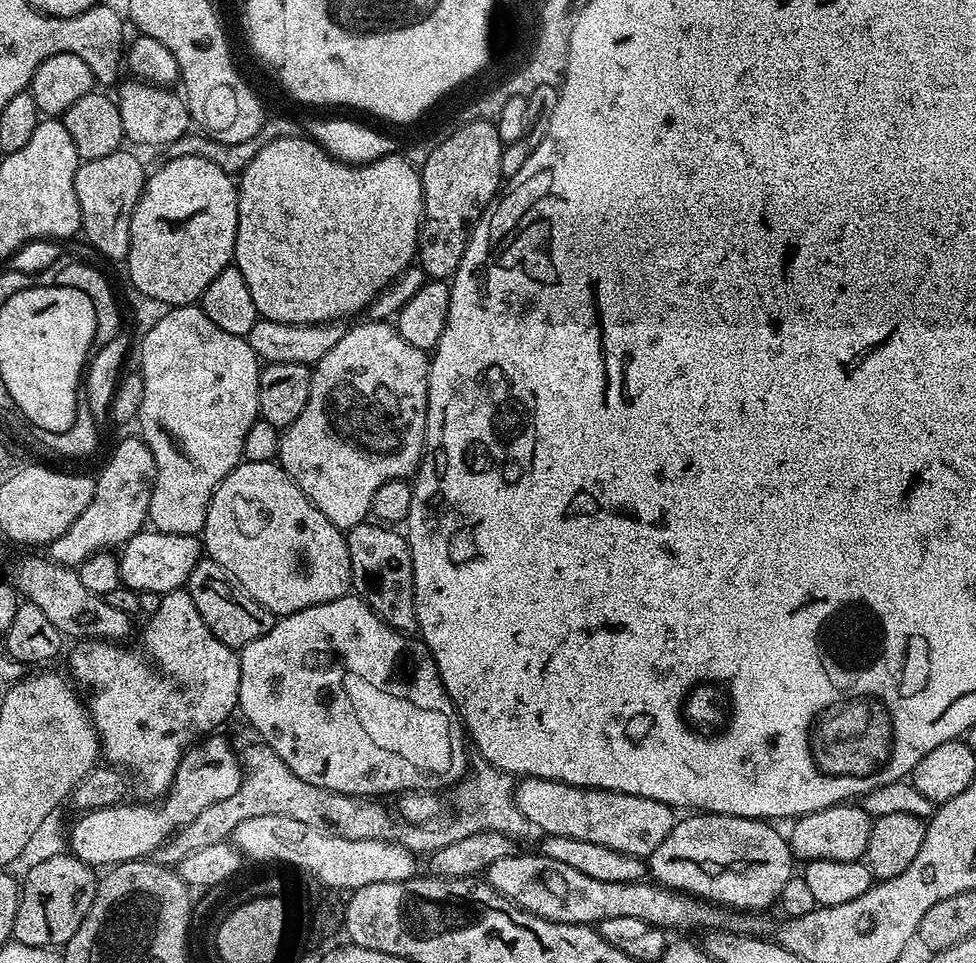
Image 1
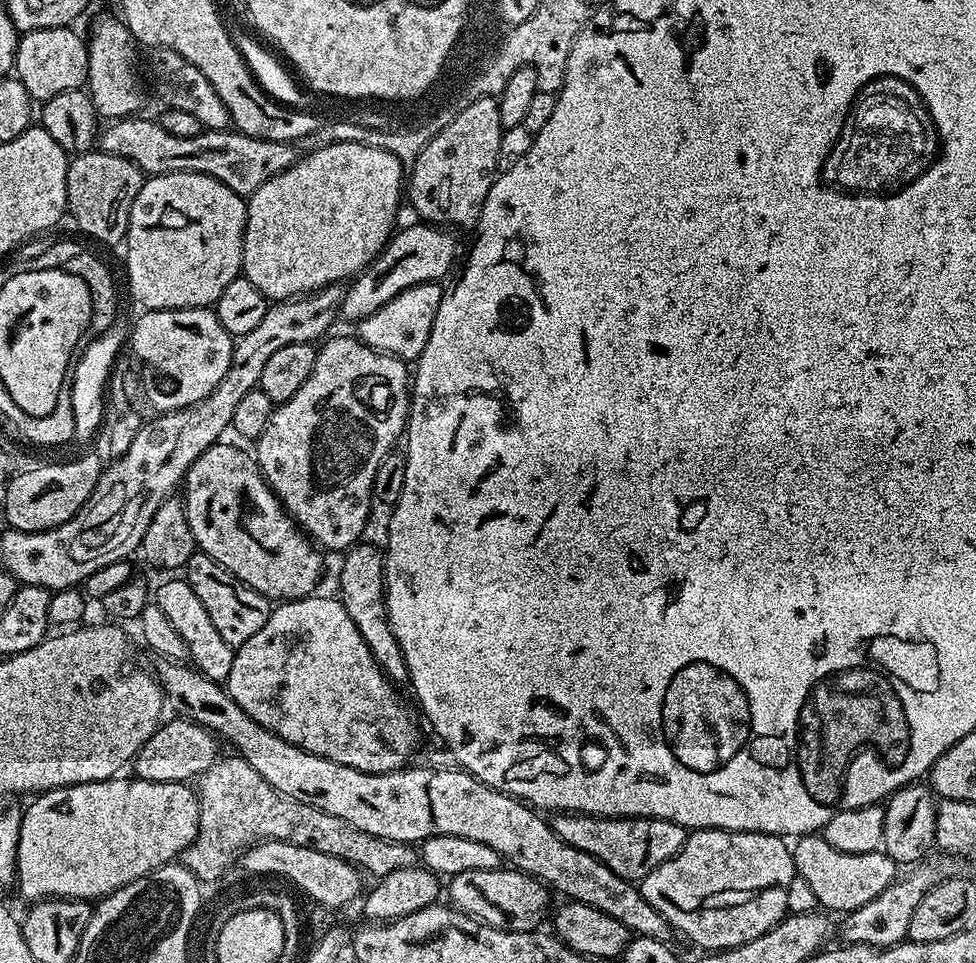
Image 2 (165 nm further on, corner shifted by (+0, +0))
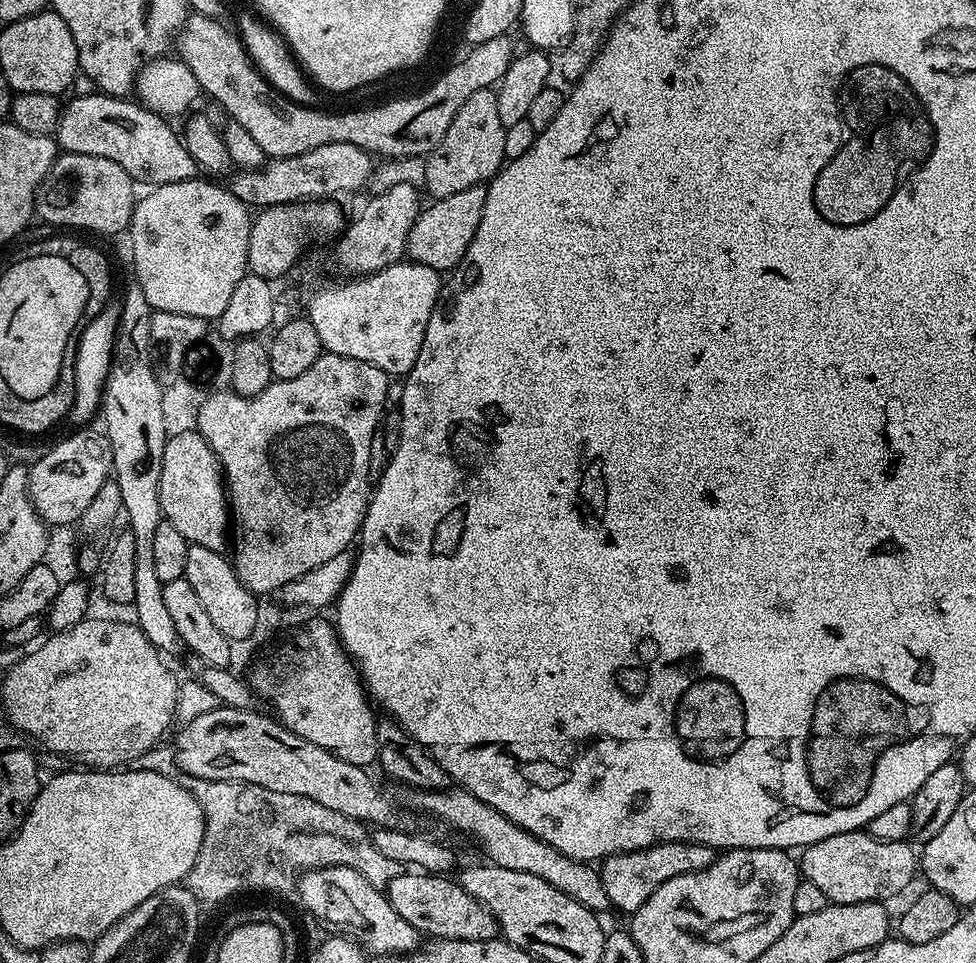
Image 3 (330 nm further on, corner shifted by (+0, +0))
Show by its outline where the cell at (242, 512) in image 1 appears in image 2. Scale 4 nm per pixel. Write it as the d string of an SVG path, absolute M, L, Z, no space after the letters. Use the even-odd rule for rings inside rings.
M217 442L205 450L191 466L182 481L182 503L196 547L205 552L214 562L218 562L234 578L246 582L258 594L267 596L269 601L283 602L301 600L317 591L320 571L324 564L320 561L321 549L305 533L301 532L296 521L289 516L280 499L272 492L272 487L264 481L256 457L251 451L243 452L232 444Z

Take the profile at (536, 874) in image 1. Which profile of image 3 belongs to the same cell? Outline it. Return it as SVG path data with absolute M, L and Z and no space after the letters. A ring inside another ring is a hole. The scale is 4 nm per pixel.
M412 870L401 874L388 883L386 895L388 901L428 938L441 940L494 940L498 936L498 927L494 914L466 890L455 879L444 874L421 874Z

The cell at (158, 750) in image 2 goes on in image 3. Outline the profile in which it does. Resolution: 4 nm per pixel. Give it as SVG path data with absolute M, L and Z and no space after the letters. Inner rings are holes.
M217 706L187 721L174 743L177 769L194 778L241 780L244 784L266 786L266 790L278 790L278 794L314 798L314 802L322 802L322 806L338 810L338 814L346 814L365 826L417 831L417 817L411 811L400 812L367 767L346 762L330 754L330 750L306 742L306 738L294 734L279 720L258 711Z

